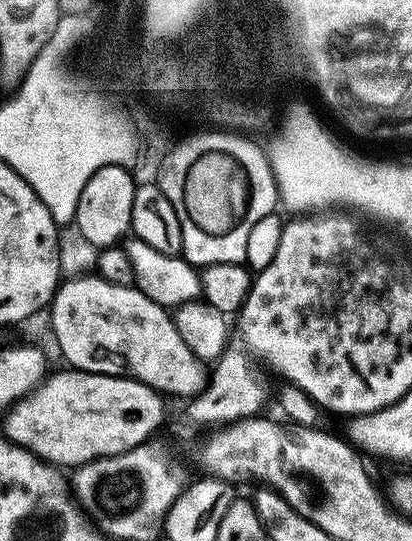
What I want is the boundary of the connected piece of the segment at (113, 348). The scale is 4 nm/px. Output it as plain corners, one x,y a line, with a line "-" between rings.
97,275
71,277
59,284
54,299
48,306
50,325
58,340
58,349
66,356
67,366
83,369
86,373
107,373
113,377
133,377
149,389
157,389
163,395
193,398
208,384
207,366
180,339
174,318
163,306
157,305
137,287
120,287
108,283

